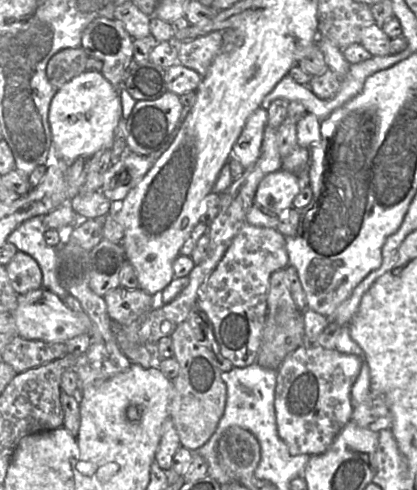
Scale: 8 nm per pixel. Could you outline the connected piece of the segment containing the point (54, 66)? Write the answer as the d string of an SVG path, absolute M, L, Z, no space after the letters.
M82 47L59 51L48 62L48 80L56 90L60 89L72 78L87 71L86 64L89 58Z

